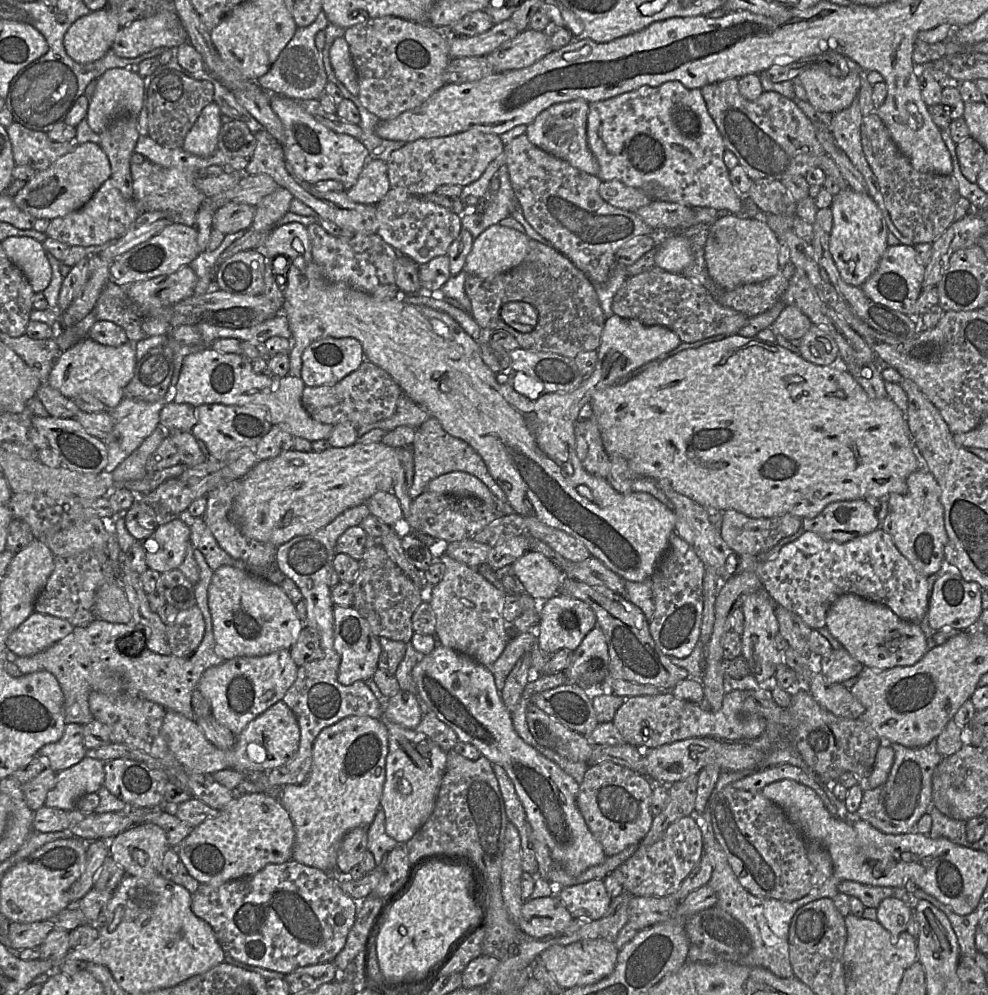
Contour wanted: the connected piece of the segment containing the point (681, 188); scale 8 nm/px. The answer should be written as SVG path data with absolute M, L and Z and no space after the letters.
M679 81L658 87L642 86L613 98L589 103L588 146L599 164L597 177L602 181L619 180L627 186L643 189L652 200L674 202L691 208L714 208L719 212L742 215L745 196L733 187L723 161L725 145L711 118L701 89L688 89Z

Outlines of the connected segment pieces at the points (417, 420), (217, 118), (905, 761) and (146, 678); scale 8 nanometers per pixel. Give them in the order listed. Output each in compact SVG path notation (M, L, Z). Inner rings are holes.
M402 394L397 402L397 408L392 417L358 428L358 437L362 438L364 434L373 428L380 428L386 432L392 431L399 426L409 426L417 429L429 416L430 415L423 408L414 403L406 394Z
M214 102L207 105L188 132L183 149L201 157L213 155L218 147L218 135L222 120L223 115L219 106Z
M936 740L917 748L910 748L896 743L889 745L894 750L894 761L887 780L876 788L863 790L862 801L856 813L859 818L885 834L911 833L915 831L920 818L929 813L932 807L933 775L942 760L942 756L937 751Z
M194 548L193 556L199 569L199 580L195 585L195 599L205 621L205 632L200 645L190 656L161 655L146 647L140 650L142 641L145 645L145 634L142 631L136 631L130 636L130 622L110 623L94 620L87 626L75 627L71 634L39 653L16 658L14 664L22 675L45 670L56 678L64 696L66 724L85 725L94 720L88 704L88 697L92 691L107 695L127 694L130 697L146 699L160 704L166 710L177 712L196 721L191 706L192 693L197 689L204 671L220 665L225 660L215 652L212 618L208 606L208 588L214 571L207 564L201 551ZM123 638L128 638L123 642L124 652L128 655L139 653L139 656L128 658L126 655L119 654L115 645Z

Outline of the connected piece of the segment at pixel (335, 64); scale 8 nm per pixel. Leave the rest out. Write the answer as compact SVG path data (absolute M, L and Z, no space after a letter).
M345 38L334 40L330 50L330 63L335 76L355 96L359 94L358 76L351 56L350 48Z

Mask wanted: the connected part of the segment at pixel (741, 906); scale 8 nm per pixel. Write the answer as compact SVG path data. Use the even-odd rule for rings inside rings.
M704 813L698 814L696 821L703 835L703 853L705 853L712 865L712 875L708 885L717 896L716 906L729 913L747 929L751 938L750 952L738 960L738 964L749 967L762 967L779 978L792 978L794 972L789 959L788 934L791 920L797 910L815 900L821 898L832 899L839 893L838 884L840 880L832 875L823 885L814 888L806 896L786 902L776 899L758 898L750 894L739 883L731 866L728 863L725 852L715 837L713 826L706 822Z

